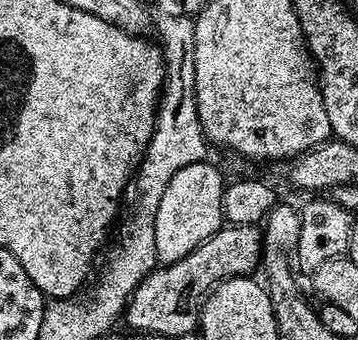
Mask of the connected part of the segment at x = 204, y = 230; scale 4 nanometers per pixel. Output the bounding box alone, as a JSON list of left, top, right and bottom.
[156,160,224,262]

